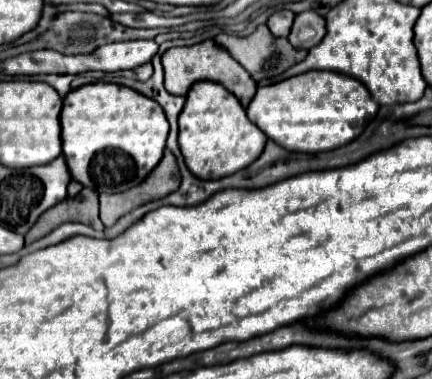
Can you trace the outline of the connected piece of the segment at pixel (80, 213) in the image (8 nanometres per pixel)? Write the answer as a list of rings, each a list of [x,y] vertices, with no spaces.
[[[84,189],[76,197],[68,197],[68,199],[60,201],[56,207],[48,209],[38,219],[38,223],[28,231],[26,245],[44,237],[46,233],[50,233],[52,229],[56,229],[58,225],[62,225],[66,221],[78,221],[78,223],[86,223],[86,225],[94,223],[94,229],[104,229],[98,219],[98,193]]]

